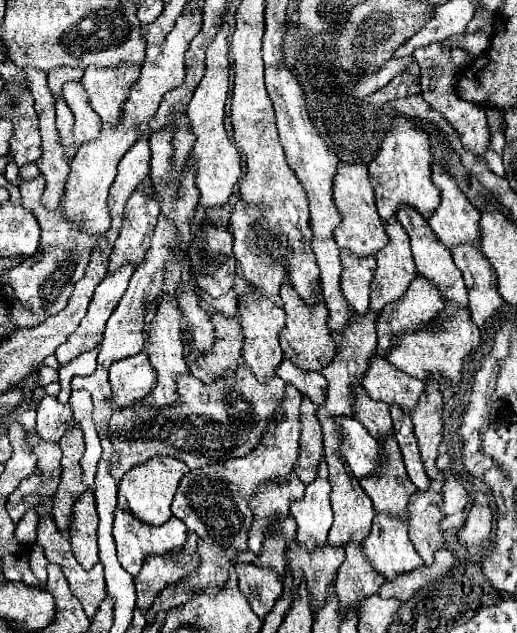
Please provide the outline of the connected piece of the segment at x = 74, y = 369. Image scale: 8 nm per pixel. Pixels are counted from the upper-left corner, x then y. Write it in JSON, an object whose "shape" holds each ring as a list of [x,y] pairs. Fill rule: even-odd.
{"shape":[[[98,348],[96,350],[90,350],[90,352],[84,352],[82,356],[74,358],[72,362],[64,364],[58,372],[60,372],[60,394],[58,394],[58,402],[66,404],[70,400],[70,380],[74,376],[88,376],[88,374],[94,374],[96,370],[96,356],[98,356]]]}

